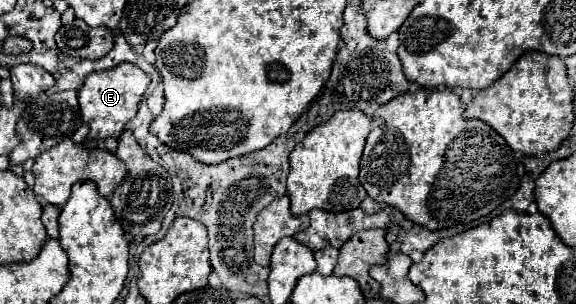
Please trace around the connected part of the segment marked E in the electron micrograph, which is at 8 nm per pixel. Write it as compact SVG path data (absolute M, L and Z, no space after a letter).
M124 62L114 66L112 70L102 70L102 72L92 72L86 76L80 92L78 92L78 102L80 102L80 114L82 122L90 126L90 138L118 138L120 132L124 130L126 122L132 120L138 112L138 102L142 94L146 92L150 84L150 76L140 70L136 64Z

